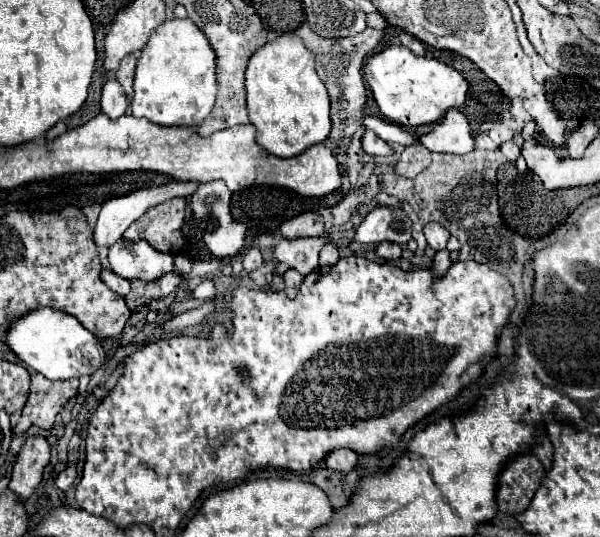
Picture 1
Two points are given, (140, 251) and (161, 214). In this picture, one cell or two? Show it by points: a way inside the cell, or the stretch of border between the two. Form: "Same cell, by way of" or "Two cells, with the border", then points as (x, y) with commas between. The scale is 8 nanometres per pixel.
Two cells, with the border (123, 239), (130, 243), (135, 243), (136, 241), (147, 241), (153, 248), (155, 248), (155, 250), (175, 254)

